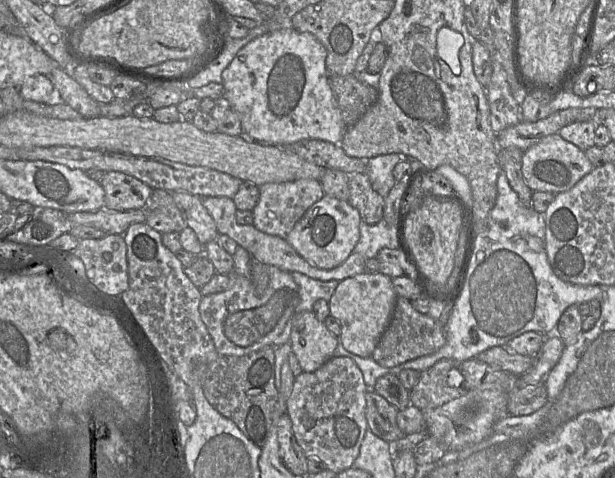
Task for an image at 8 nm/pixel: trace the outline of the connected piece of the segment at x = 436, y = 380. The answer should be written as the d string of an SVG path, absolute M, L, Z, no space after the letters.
M441 359L421 371L417 384L410 390L411 405L422 411L431 410L464 395L468 390L463 388L460 363Z

